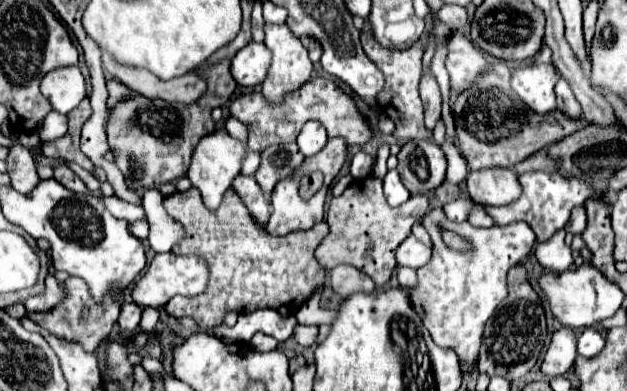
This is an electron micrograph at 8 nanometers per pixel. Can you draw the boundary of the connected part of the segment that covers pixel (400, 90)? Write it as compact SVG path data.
M362 33L360 39L362 39L364 53L384 73L386 83L384 83L382 91L378 93L376 101L378 101L378 107L396 125L396 129L394 129L392 135L398 137L398 139L402 139L402 141L408 141L408 139L430 139L432 131L426 129L426 125L424 125L424 107L422 107L420 95L418 95L418 81L420 81L420 73L422 73L422 53L424 53L422 43L418 41L418 43L414 43L406 51L392 51L392 49L382 47L372 33Z

